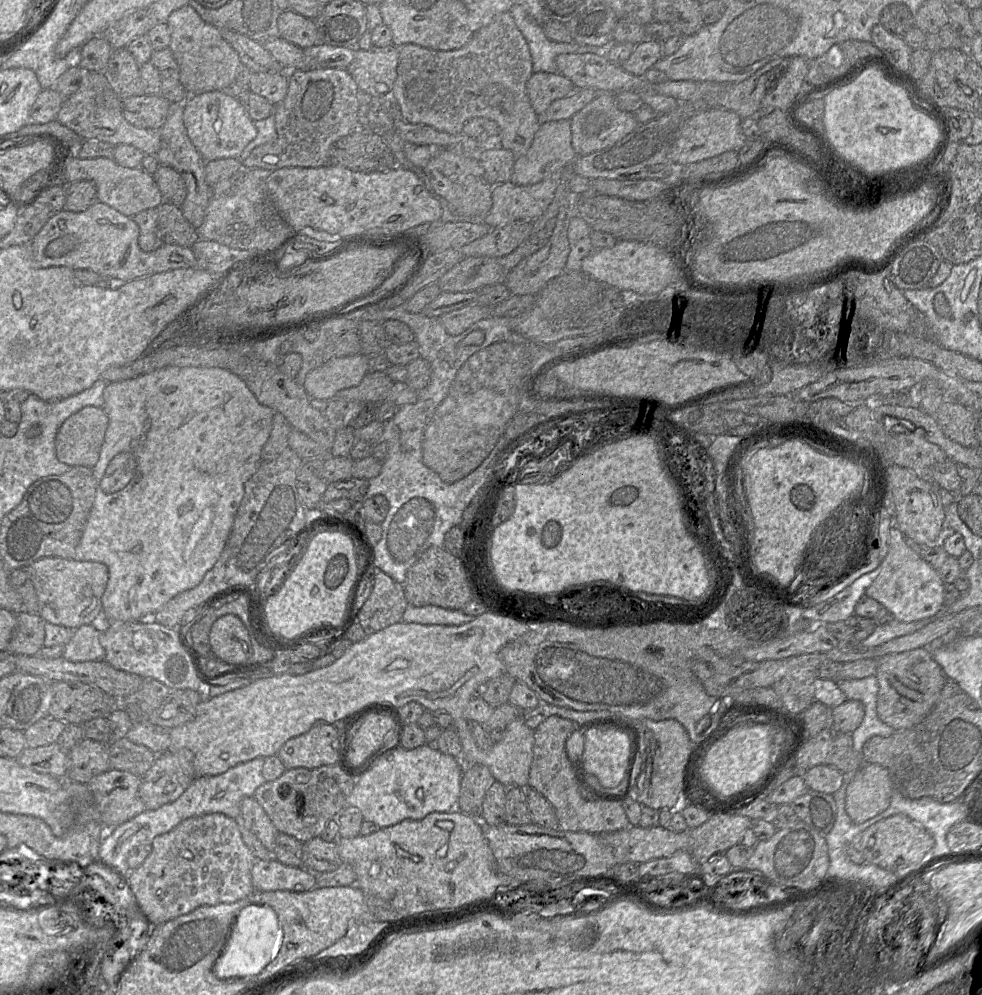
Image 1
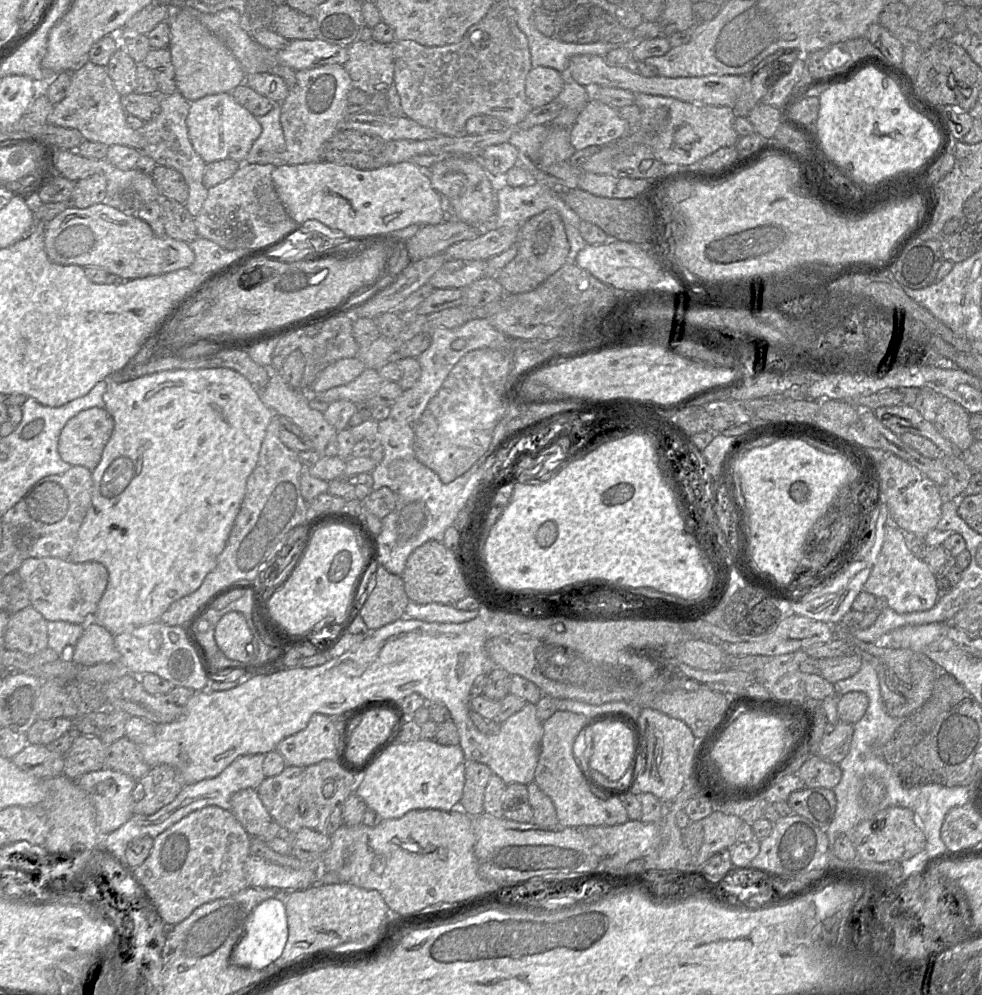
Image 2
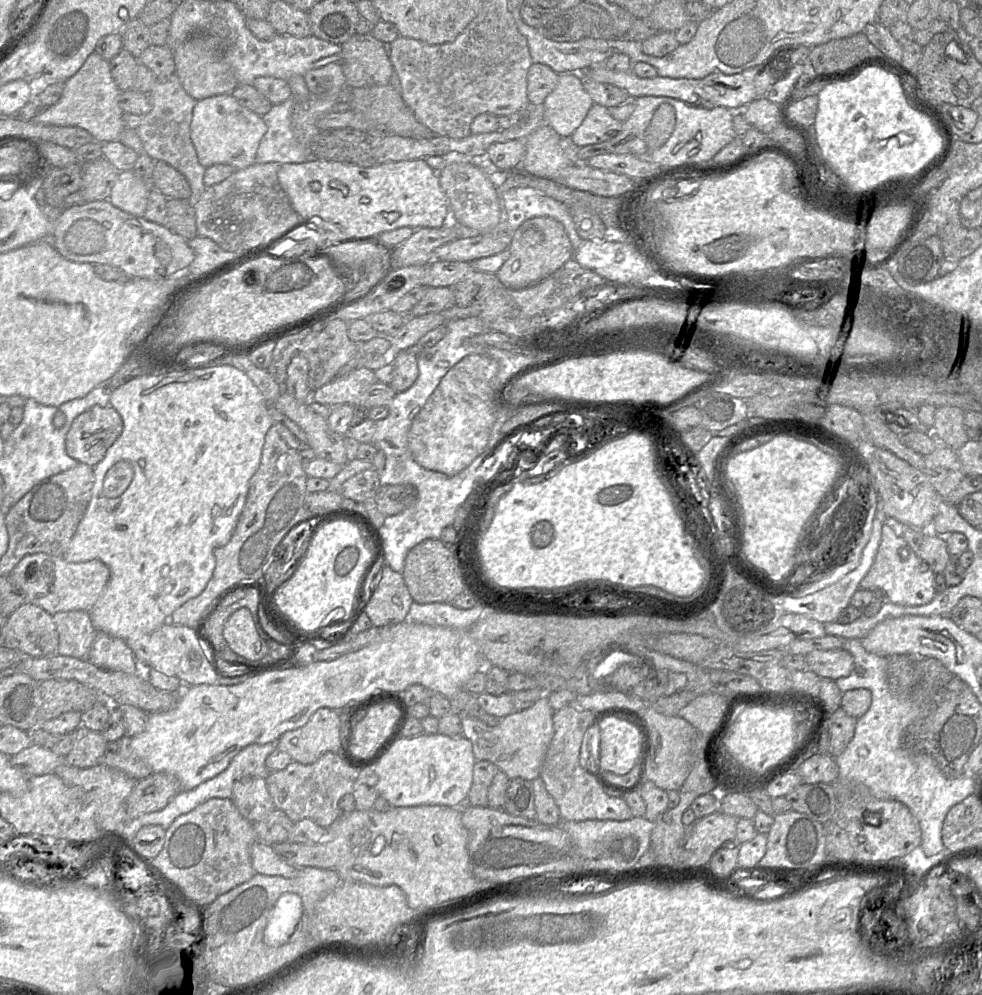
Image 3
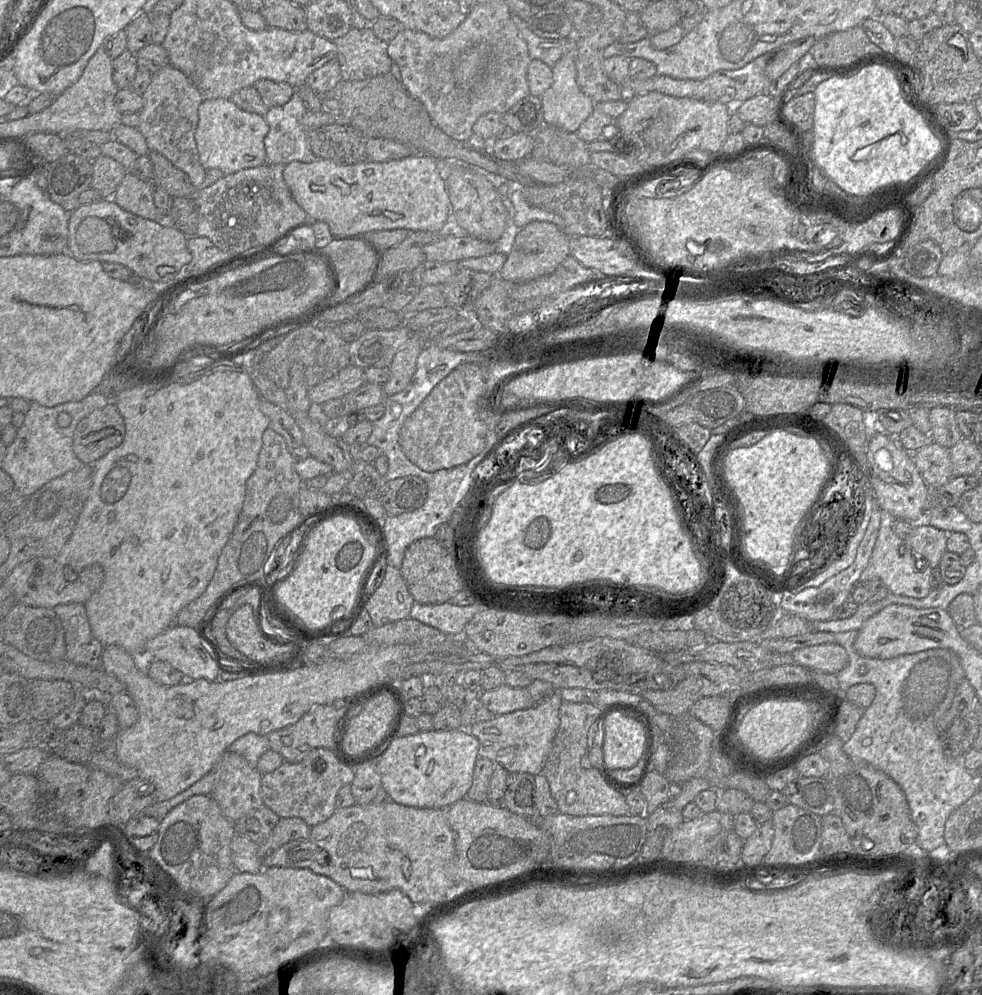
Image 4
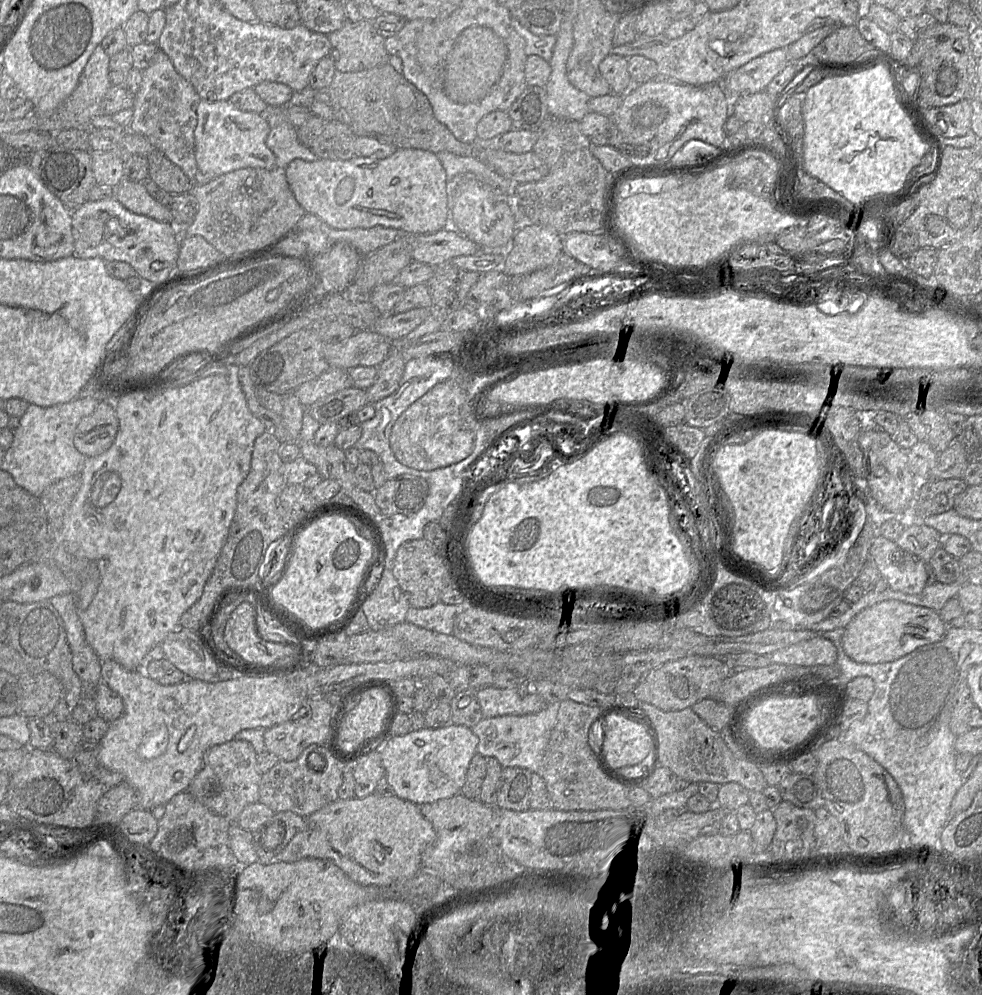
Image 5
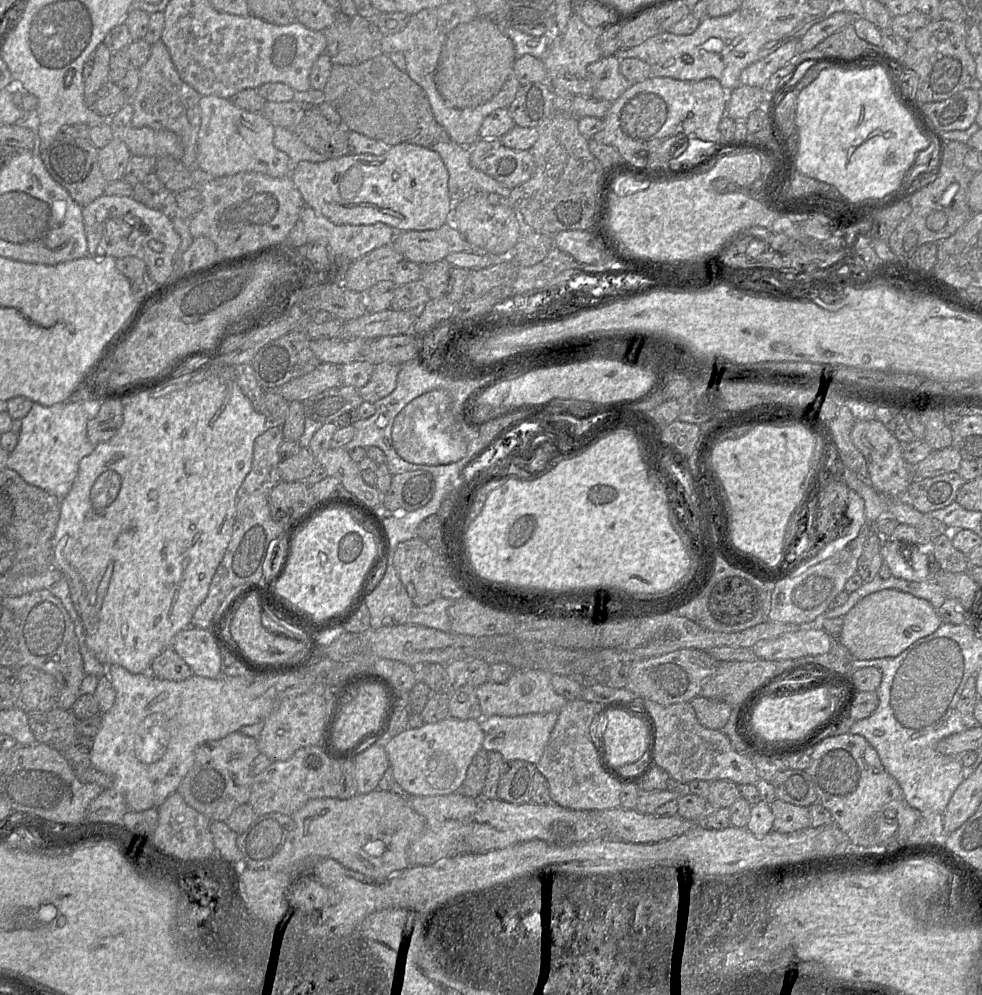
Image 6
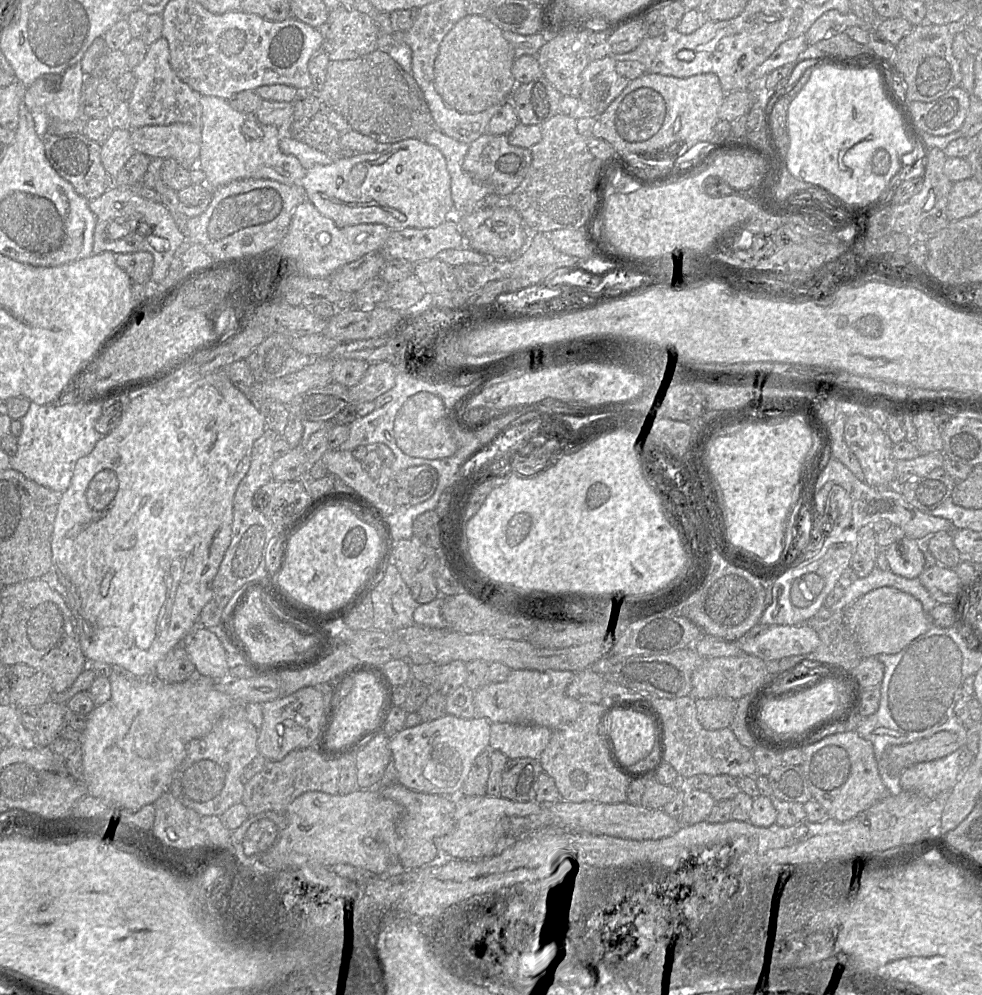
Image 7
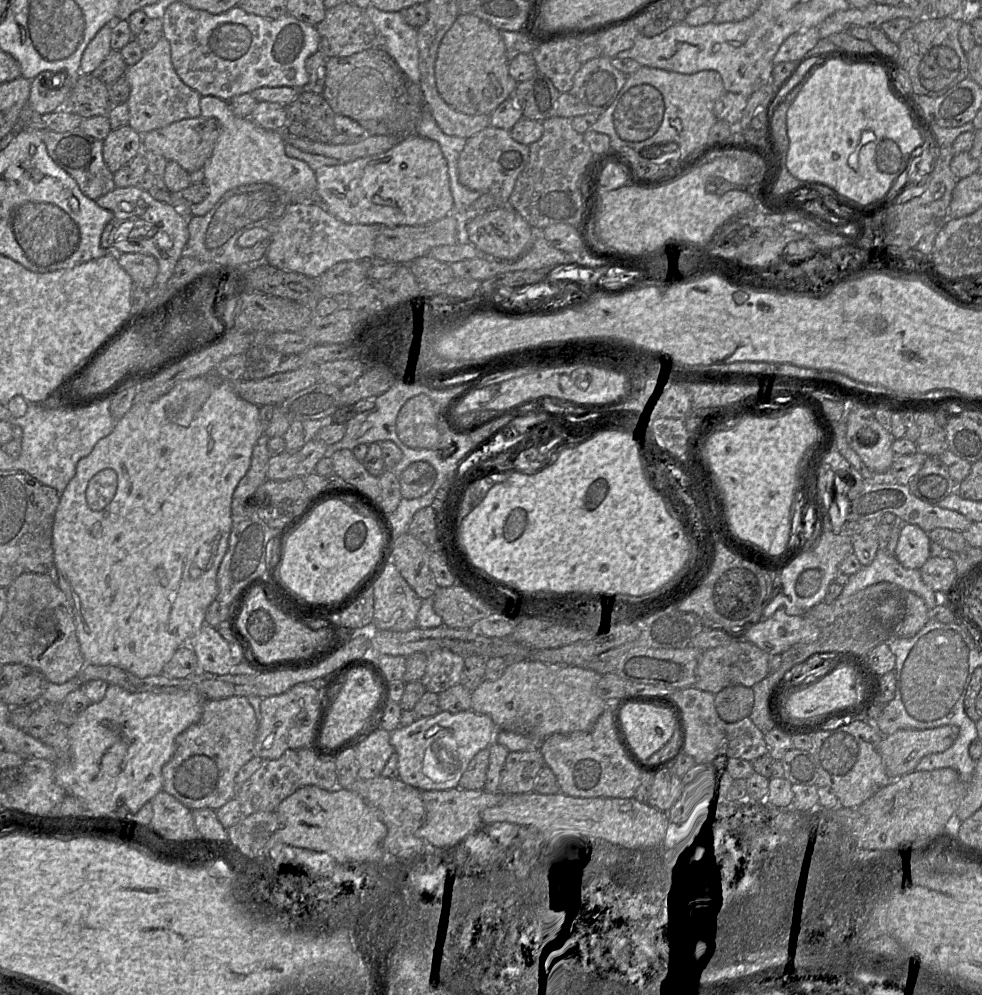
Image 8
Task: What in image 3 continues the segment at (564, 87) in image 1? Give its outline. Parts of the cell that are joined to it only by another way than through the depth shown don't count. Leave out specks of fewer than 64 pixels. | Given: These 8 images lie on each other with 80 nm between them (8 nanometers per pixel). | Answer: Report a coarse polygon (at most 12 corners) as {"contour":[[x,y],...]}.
{"contour":[[532,63],[527,97],[542,105],[560,75],[549,66]]}

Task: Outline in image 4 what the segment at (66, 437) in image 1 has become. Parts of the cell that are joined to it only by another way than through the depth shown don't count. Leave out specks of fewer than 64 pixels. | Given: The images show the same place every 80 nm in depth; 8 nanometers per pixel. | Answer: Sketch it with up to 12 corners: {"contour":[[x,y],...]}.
{"contour":[[108,404],[83,418],[72,449],[92,465],[119,446],[125,423]]}

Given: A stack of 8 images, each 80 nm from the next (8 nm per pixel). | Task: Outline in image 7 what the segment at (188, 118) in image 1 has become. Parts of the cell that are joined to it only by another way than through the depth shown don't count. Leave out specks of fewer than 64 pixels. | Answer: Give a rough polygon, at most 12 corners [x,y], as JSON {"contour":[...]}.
{"contour":[[202,95],[197,167],[236,179],[299,184],[284,129]]}

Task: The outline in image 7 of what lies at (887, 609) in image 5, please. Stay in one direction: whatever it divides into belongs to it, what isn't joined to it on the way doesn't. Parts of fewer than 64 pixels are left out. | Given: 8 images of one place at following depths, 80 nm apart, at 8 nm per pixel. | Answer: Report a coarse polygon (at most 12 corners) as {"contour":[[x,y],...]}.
{"contour":[[890,586],[843,610],[862,658],[896,654],[933,625]]}

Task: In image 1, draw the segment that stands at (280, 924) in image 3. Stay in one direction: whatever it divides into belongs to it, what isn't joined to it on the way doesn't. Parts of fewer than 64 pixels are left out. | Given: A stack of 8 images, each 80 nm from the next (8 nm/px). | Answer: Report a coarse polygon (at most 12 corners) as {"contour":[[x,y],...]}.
{"contour":[[269,905],[236,918],[213,966],[252,977],[278,955],[283,931]]}

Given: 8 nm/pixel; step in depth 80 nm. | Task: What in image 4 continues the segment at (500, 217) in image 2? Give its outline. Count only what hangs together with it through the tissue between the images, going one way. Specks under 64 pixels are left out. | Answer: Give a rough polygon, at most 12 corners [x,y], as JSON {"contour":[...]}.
{"contour":[[522,188],[509,197],[513,228],[532,221],[551,222],[564,232],[561,216],[530,205]]}

